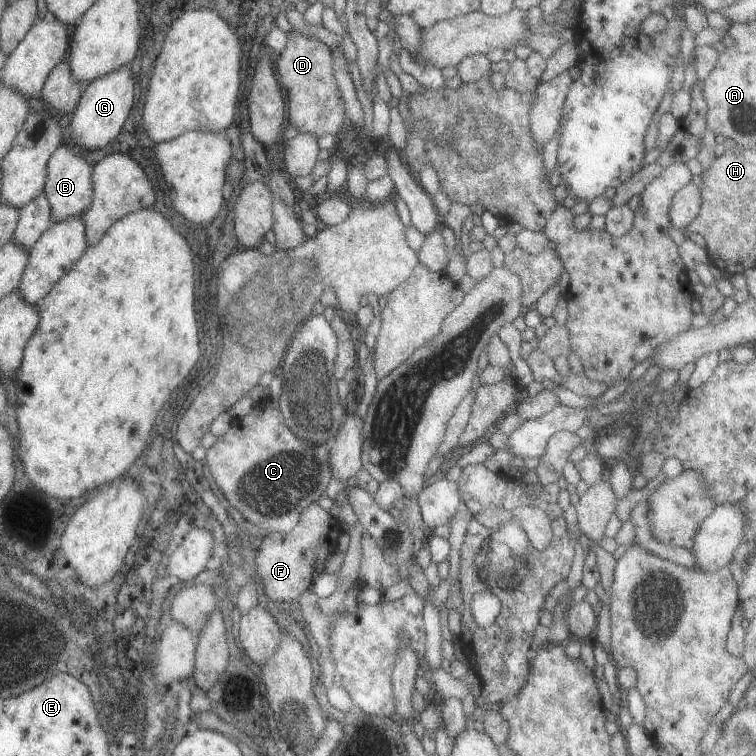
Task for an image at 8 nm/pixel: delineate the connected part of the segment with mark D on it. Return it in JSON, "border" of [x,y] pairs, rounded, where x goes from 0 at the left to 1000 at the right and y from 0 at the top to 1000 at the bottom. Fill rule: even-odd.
{"border":[[[388,40],[378,46],[377,61],[364,79],[364,101],[366,101],[366,108],[369,108],[368,115],[380,119],[380,163],[385,161],[396,176],[409,176],[417,183],[430,177],[447,180],[454,172],[451,165],[456,159],[458,146],[439,97],[437,63],[425,54],[405,49]]]}

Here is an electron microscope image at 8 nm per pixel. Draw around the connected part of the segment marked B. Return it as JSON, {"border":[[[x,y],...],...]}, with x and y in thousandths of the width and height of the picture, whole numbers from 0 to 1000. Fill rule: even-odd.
{"border":[[[82,188],[61,214],[60,241],[56,258],[62,263],[69,294],[83,292],[89,287],[102,287],[119,269],[122,249],[119,242],[123,217],[110,210],[111,201],[90,188]]]}

